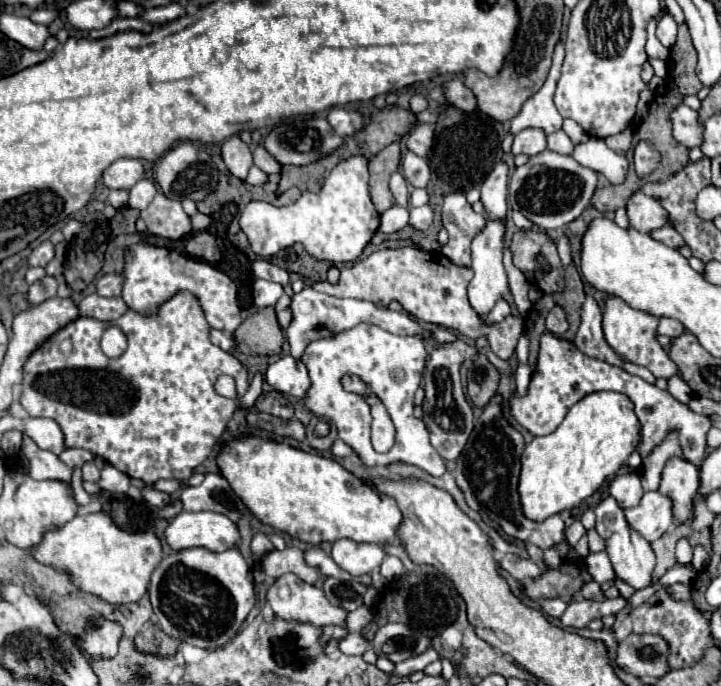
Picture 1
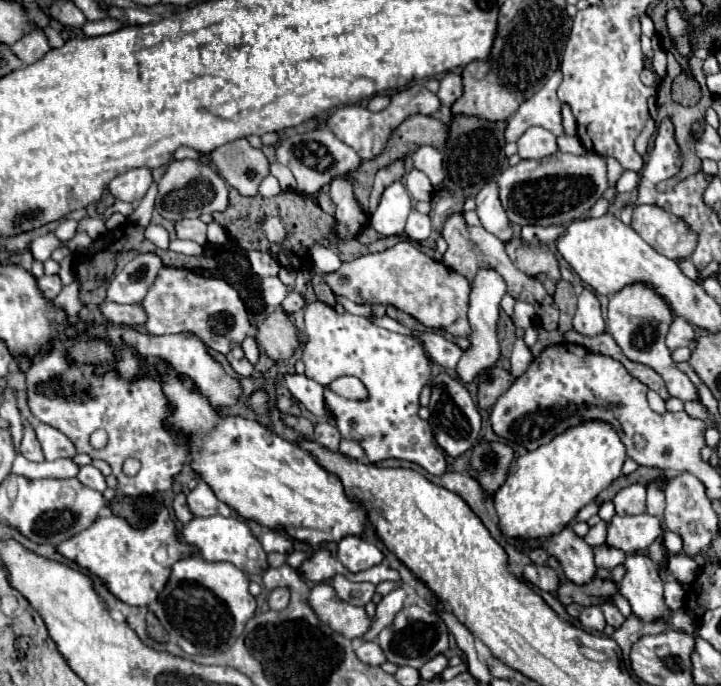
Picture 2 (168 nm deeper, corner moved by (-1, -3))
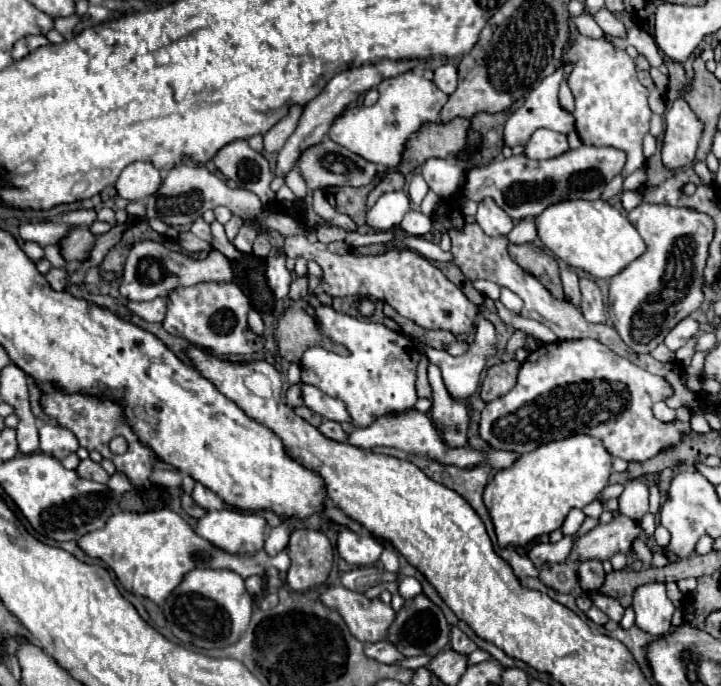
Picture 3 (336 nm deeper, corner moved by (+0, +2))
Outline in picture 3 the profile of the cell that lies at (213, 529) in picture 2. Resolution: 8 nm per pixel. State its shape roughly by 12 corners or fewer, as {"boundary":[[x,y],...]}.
{"boundary":[[224,508],[196,532],[230,554],[264,548],[266,520]]}

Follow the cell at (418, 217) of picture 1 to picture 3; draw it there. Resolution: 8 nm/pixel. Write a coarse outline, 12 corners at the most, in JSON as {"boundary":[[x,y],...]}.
{"boundary":[[410,210],[400,228],[410,236],[430,232],[430,218]]}

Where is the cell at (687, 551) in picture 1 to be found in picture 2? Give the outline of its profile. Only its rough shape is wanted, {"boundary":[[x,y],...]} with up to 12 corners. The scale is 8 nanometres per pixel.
{"boundary":[[665,533],[665,549],[677,555],[683,549],[683,541],[677,533]]}

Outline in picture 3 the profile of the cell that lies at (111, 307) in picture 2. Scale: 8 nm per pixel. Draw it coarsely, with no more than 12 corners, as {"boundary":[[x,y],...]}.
{"boundary":[[166,298],[128,302],[128,308],[146,322],[162,322]]}

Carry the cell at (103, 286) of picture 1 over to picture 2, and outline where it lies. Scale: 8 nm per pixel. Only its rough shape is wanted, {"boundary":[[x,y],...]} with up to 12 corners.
{"boundary":[[137,255],[109,281],[105,301],[139,303],[163,261]]}

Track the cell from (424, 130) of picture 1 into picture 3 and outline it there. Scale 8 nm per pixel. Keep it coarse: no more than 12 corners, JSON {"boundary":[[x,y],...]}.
{"boundary":[[430,158],[422,176],[440,198],[458,194],[465,182],[453,158]]}

